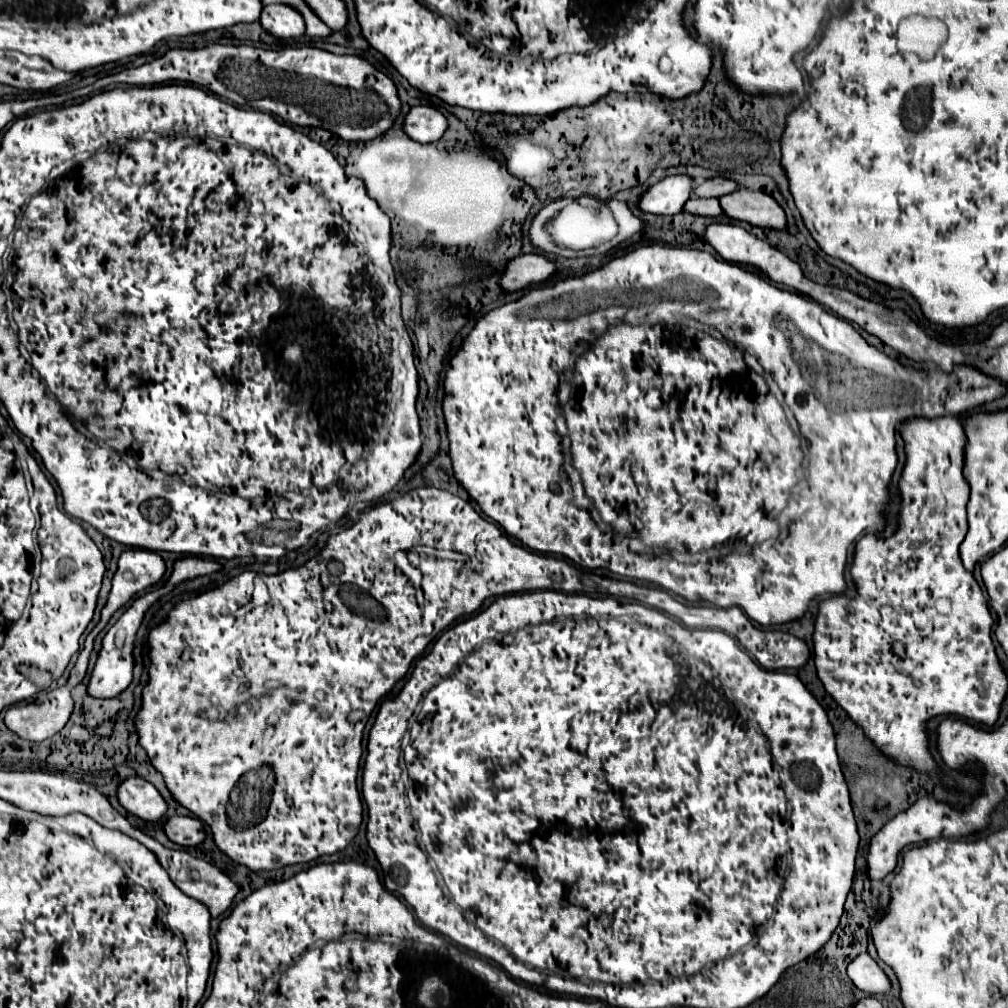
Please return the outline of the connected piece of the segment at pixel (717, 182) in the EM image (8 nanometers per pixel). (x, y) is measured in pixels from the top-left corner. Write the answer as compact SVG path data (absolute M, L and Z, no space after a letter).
M709 178L701 184L697 184L693 188L693 196L701 196L701 198L719 198L725 194L731 194L737 188L737 182L727 180L727 178Z

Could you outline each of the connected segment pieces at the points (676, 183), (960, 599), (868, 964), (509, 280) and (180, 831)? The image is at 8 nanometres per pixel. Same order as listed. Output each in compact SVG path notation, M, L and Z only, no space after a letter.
M667 176L665 180L645 190L637 206L641 212L651 214L663 214L663 216L679 214L683 210L683 204L689 200L693 186L695 182L689 176Z
M947 416L947 418L935 418L935 420L909 420L901 428L903 440L905 440L905 452L907 452L907 464L903 468L901 480L899 480L899 490L901 490L901 518L899 518L899 528L891 538L879 538L875 534L865 534L855 548L855 560L851 566L851 576L857 584L857 596L847 598L847 596L833 596L825 602L819 604L819 616L815 620L815 632L813 632L813 646L815 646L815 668L817 674L825 686L825 690L833 696L833 700L857 722L865 734L875 742L877 748L881 748L889 758L893 758L901 766L909 766L913 770L921 770L927 774L937 774L937 764L931 758L927 750L927 732L925 732L925 722L933 716L945 716L945 714L959 714L959 718L967 718L973 722L981 722L987 726L993 726L999 718L1001 702L1007 694L1007 676L997 660L995 646L991 640L991 626L993 618L987 608L987 600L973 578L971 572L967 572L961 564L959 558L959 544L963 542L967 534L967 502L969 502L969 484L967 478L963 476L963 466L965 466L965 446L967 438L963 432L963 426L959 424L957 418Z
M867 952L855 956L847 964L847 976L855 984L855 988L859 988L865 994L885 994L891 988L889 978Z
M521 254L507 262L501 272L501 288L503 292L515 292L529 288L533 284L545 282L557 266L539 254Z
M171 816L163 824L167 838L179 846L197 846L205 838L203 824L189 816Z

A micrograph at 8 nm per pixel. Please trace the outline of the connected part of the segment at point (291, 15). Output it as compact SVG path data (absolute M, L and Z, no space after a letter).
M285 4L265 6L259 22L267 34L271 34L279 40L299 38L301 34L305 34L303 18L299 16L299 12L295 12L293 8L287 8Z

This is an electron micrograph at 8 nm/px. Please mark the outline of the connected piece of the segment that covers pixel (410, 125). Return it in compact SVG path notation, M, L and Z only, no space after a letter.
M415 106L403 120L403 132L423 144L437 142L447 128L447 120L441 112L431 106Z

